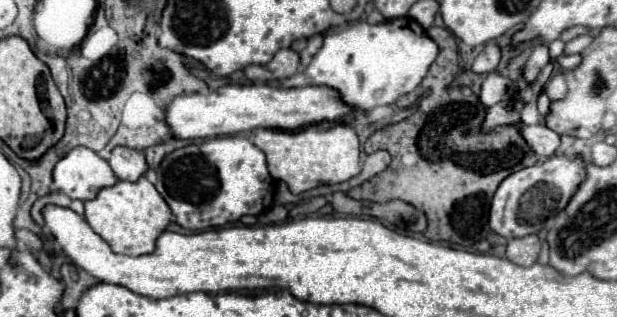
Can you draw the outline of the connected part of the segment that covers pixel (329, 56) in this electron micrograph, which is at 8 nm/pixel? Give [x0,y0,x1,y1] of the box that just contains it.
[283,16,437,110]

